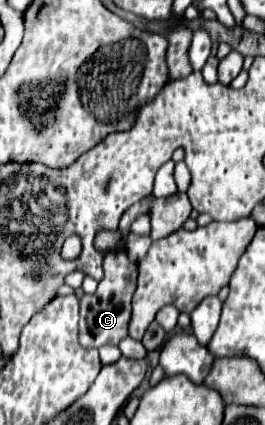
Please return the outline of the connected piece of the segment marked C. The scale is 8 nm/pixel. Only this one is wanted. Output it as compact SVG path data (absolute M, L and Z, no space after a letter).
M124 249L108 251L104 255L104 279L98 283L94 295L80 299L80 345L98 349L102 345L118 345L128 335L128 321L132 315L132 295L136 289L138 265L128 259Z

